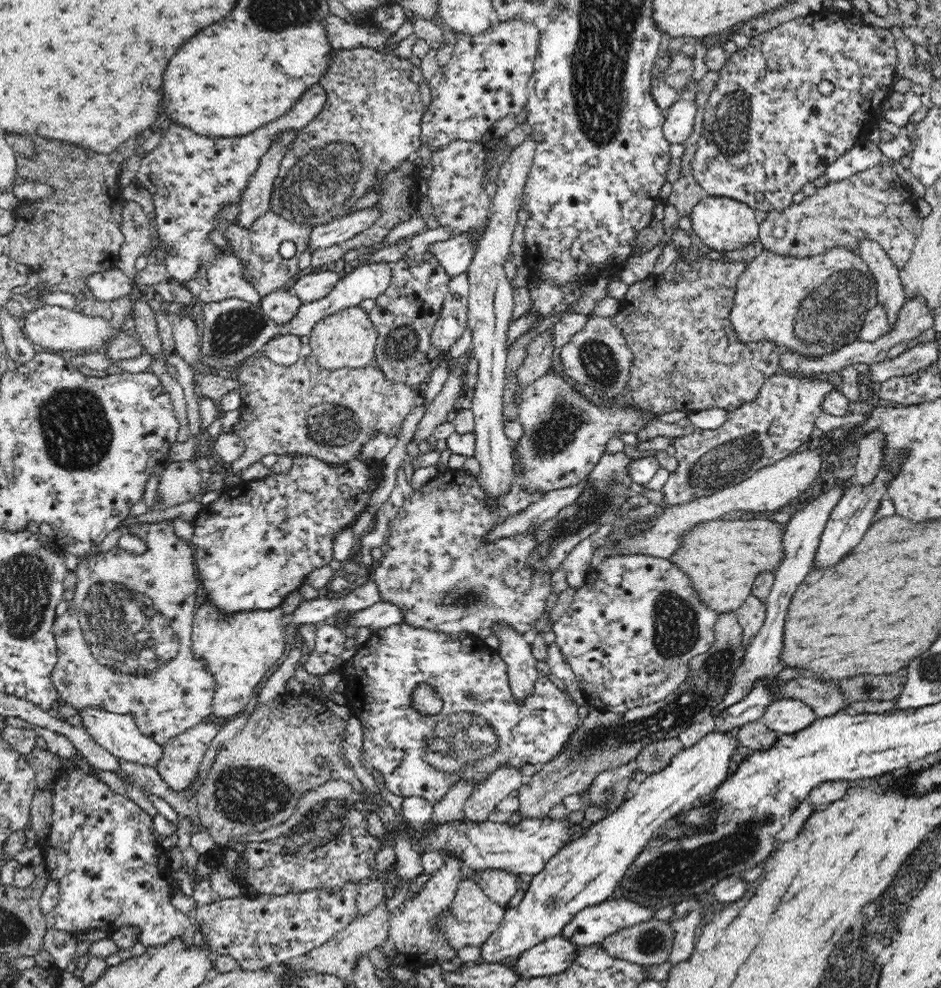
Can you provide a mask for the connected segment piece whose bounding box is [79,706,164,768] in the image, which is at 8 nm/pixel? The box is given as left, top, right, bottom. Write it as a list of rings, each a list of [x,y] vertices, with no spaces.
[[[87,706],[79,714],[80,718],[82,718],[82,726],[88,731],[88,734],[102,748],[109,750],[114,757],[133,764],[152,766],[153,768],[162,760],[163,746],[144,736],[129,714],[114,714],[100,707],[92,706]]]

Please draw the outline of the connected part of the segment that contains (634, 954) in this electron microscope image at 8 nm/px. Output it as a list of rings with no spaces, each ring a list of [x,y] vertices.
[[[650,919],[618,930],[599,944],[610,956],[648,966],[668,961],[673,930],[669,921]]]

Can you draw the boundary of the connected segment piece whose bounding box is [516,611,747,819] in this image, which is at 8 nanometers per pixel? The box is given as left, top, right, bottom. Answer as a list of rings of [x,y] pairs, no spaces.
[[[735,612],[720,613],[714,626],[714,644],[707,653],[690,660],[688,680],[678,686],[674,694],[665,700],[620,714],[590,708],[590,714],[581,720],[576,732],[570,736],[564,753],[557,755],[542,771],[536,772],[520,786],[516,812],[522,819],[544,818],[552,806],[563,802],[565,796],[581,793],[588,788],[597,774],[628,764],[636,760],[648,744],[663,738],[676,738],[692,724],[700,724],[710,718],[712,710],[721,707],[735,678],[734,674],[746,655],[743,635]]]

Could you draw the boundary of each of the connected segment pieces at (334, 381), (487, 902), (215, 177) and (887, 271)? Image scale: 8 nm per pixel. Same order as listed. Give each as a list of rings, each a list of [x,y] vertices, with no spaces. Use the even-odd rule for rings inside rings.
[[[261,353],[241,369],[236,379],[241,382],[241,417],[234,426],[234,433],[244,441],[245,447],[240,458],[230,463],[228,476],[224,478],[221,488],[244,482],[239,474],[266,454],[307,454],[328,464],[350,462],[361,453],[363,446],[374,434],[382,433],[396,438],[396,434],[401,432],[404,419],[421,398],[419,390],[386,379],[384,371],[372,367],[372,364],[364,368],[344,367],[332,371],[322,368],[313,354],[307,358],[300,357],[291,365],[282,366]]]
[[[467,878],[462,879],[458,883],[455,895],[452,904],[450,904],[450,908],[441,914],[441,919],[437,922],[437,930],[444,935],[448,946],[457,953],[462,948],[466,948],[466,946],[481,947],[492,936],[492,933],[500,928],[504,913],[522,902],[525,892],[518,887],[509,906],[502,908],[486,896],[486,893],[480,888],[480,885],[472,881],[471,878]]]
[[[316,83],[308,87],[308,90],[296,101],[290,112],[266,126],[261,126],[258,130],[253,130],[251,134],[229,138],[204,137],[179,124],[171,124],[166,133],[162,135],[161,142],[154,151],[148,152],[148,154],[140,153],[142,161],[135,176],[135,183],[148,190],[154,199],[154,207],[156,207],[155,244],[159,244],[159,248],[166,252],[165,265],[170,279],[184,285],[196,299],[209,303],[227,298],[240,298],[250,304],[260,305],[261,295],[248,281],[244,280],[241,260],[237,256],[219,254],[220,249],[212,243],[208,234],[216,225],[222,232],[228,225],[232,225],[217,224],[218,211],[225,205],[241,202],[241,196],[248,187],[250,178],[254,176],[254,172],[260,164],[260,158],[267,154],[268,148],[278,138],[278,134],[282,134],[282,131],[288,129],[299,131],[304,128],[318,116],[318,113],[324,108],[324,104],[326,104],[326,89],[322,87],[321,83]]]
[[[862,239],[857,244],[857,250],[858,255],[868,264],[877,283],[877,302],[884,307],[889,329],[892,329],[898,320],[898,312],[905,302],[898,267],[877,242]]]

